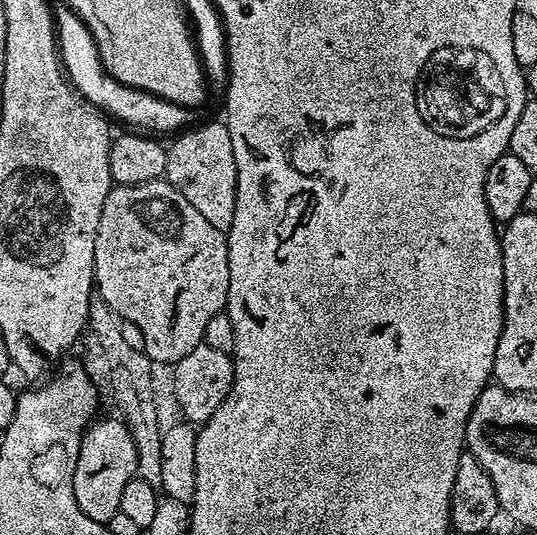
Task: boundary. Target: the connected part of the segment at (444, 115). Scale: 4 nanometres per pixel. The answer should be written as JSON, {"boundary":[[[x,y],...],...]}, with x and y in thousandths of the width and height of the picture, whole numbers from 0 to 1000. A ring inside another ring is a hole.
{"boundary":[[[816,82],[816,90],[801,90],[801,105],[793,105],[793,112],[778,120],[778,135],[771,135],[764,194],[771,194],[778,232],[786,232],[793,247],[808,247],[816,262],[890,262],[898,247],[927,239],[927,224],[950,209],[942,150],[935,150],[935,135],[927,135],[927,112],[920,112],[905,90],[883,90],[883,82]]]}

